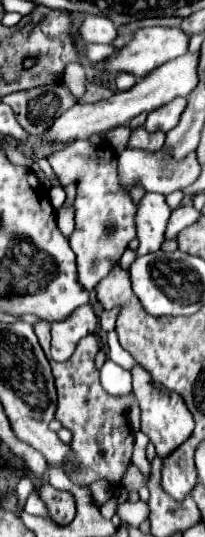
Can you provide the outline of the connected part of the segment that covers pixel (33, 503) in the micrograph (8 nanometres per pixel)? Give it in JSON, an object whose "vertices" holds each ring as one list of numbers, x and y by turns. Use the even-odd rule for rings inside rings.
{"vertices":[[34,488,34,490,32,490,32,494,28,496,26,506,24,506,24,512,32,514,32,516,40,516,40,518,44,518,44,520,50,520,50,512,48,512,48,508,46,508,44,500,40,498,40,494,36,492,36,488]]}

